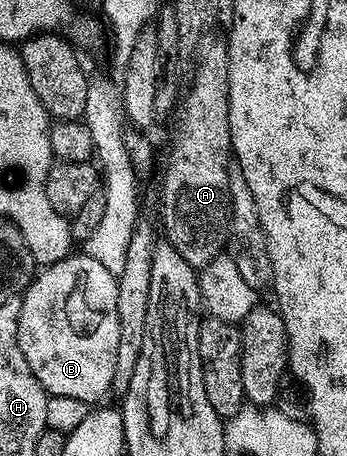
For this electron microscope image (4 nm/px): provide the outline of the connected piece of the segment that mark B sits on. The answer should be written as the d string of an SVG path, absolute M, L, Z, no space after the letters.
M67 255L61 261L57 261L55 265L45 266L35 276L34 280L30 282L30 286L26 289L26 292L21 294L20 300L22 306L20 307L20 319L18 320L20 351L24 351L24 359L32 371L32 375L36 375L36 379L41 383L49 396L68 396L71 399L78 399L87 403L98 403L103 400L101 397L106 392L108 394L111 392L114 383L114 372L116 371L116 347L120 347L120 319L116 315L117 290L118 278L115 274L108 271L108 267L104 267L104 263L100 263L89 255L83 255L83 257Z

